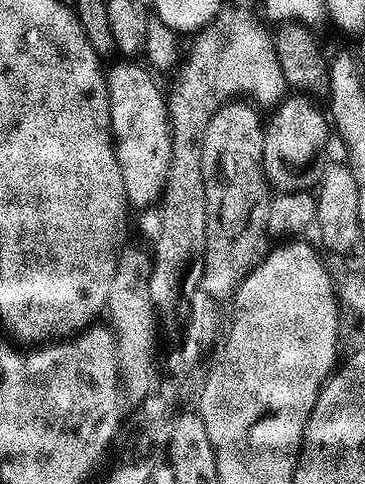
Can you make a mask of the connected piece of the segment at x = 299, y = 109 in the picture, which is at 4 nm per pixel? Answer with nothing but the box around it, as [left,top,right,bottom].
[263,95,331,190]

